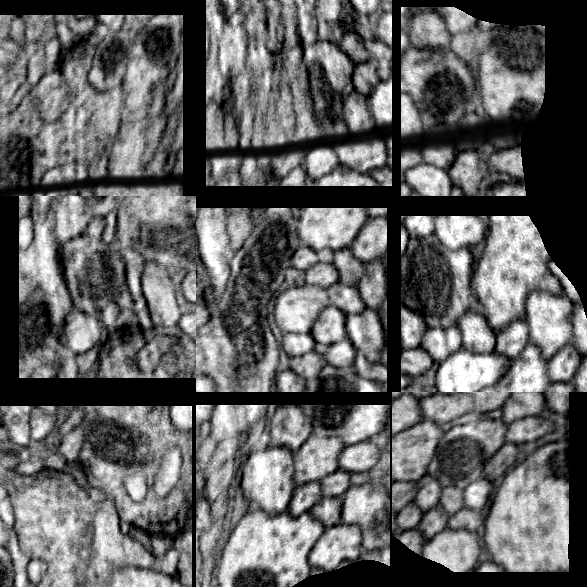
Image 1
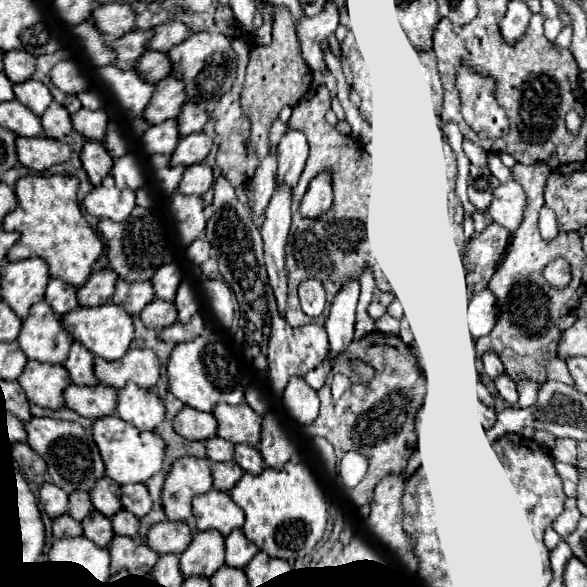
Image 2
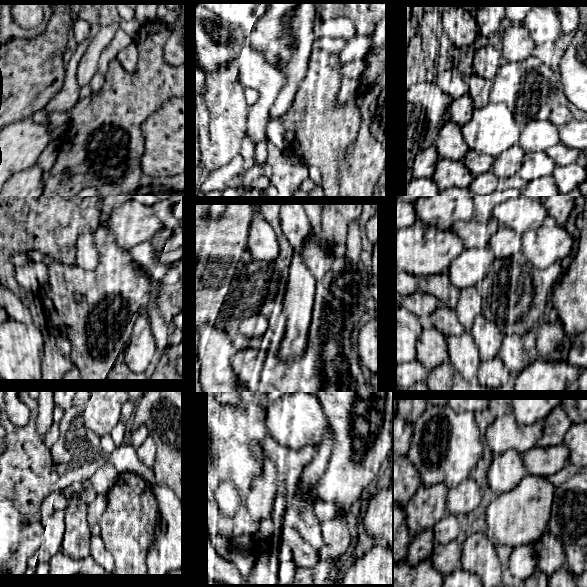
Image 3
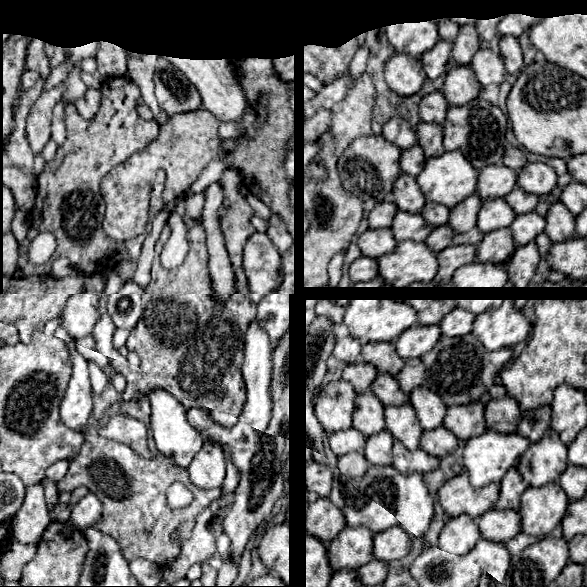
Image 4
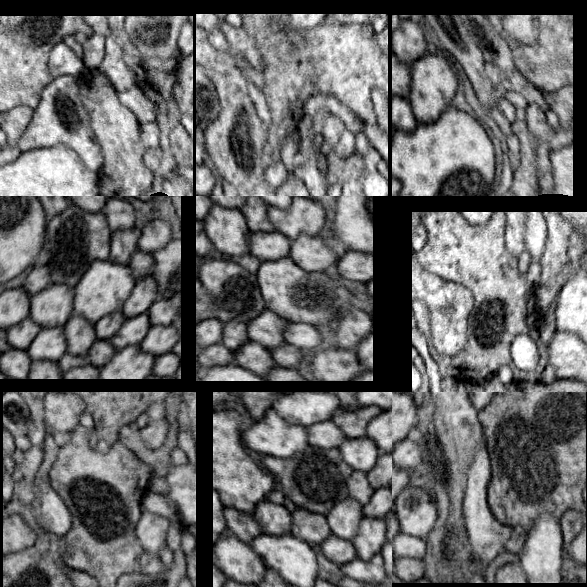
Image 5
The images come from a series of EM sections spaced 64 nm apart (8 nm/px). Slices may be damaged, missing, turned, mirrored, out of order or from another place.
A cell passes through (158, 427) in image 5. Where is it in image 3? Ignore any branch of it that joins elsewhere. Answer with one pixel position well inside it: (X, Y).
(31, 278)

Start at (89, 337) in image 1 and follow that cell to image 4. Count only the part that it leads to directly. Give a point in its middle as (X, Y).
(75, 409)

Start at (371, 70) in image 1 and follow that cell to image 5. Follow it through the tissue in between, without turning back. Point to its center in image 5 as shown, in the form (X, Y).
(144, 265)

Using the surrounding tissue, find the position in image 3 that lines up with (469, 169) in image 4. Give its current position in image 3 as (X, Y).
(512, 123)

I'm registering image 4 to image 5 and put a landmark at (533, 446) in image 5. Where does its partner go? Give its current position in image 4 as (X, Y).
(198, 347)

